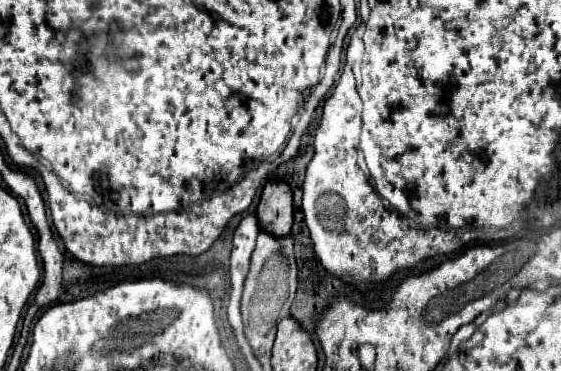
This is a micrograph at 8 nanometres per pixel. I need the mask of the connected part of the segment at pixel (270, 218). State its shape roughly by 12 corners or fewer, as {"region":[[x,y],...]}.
{"region":[[285,180],[265,184],[259,226],[285,236],[293,226],[293,192]]}

